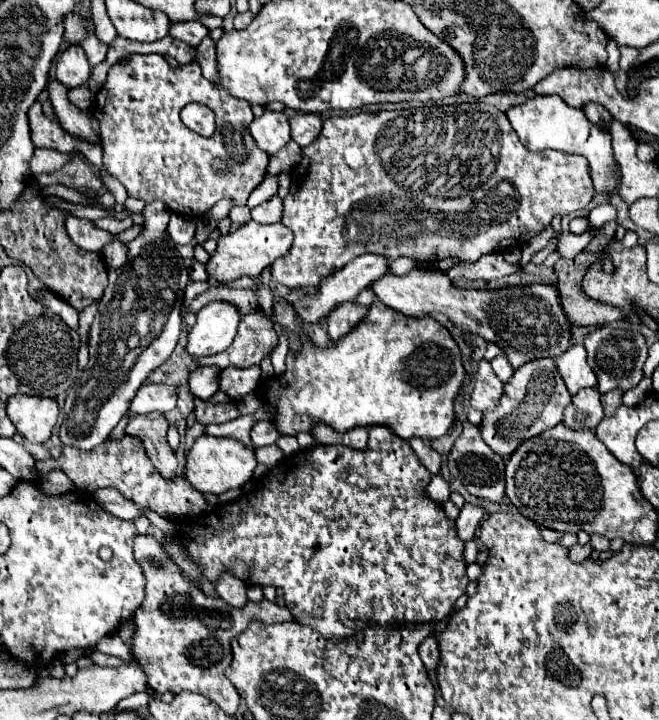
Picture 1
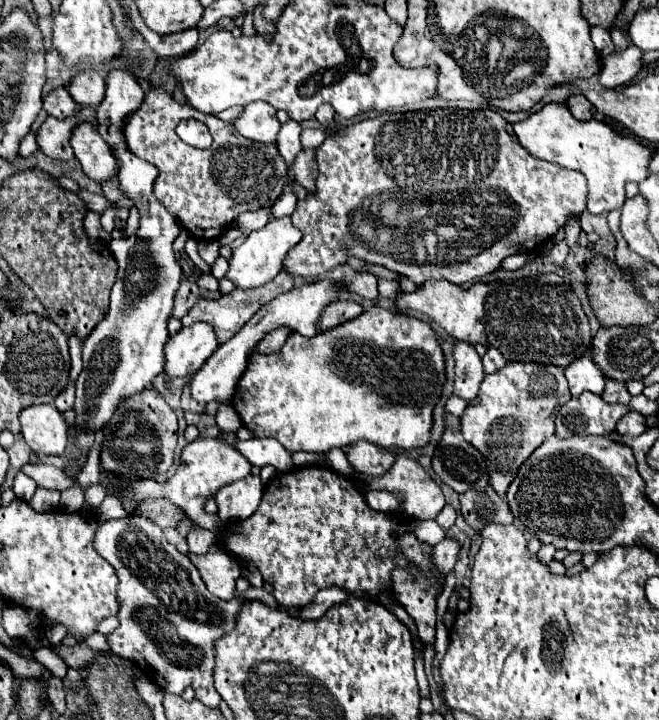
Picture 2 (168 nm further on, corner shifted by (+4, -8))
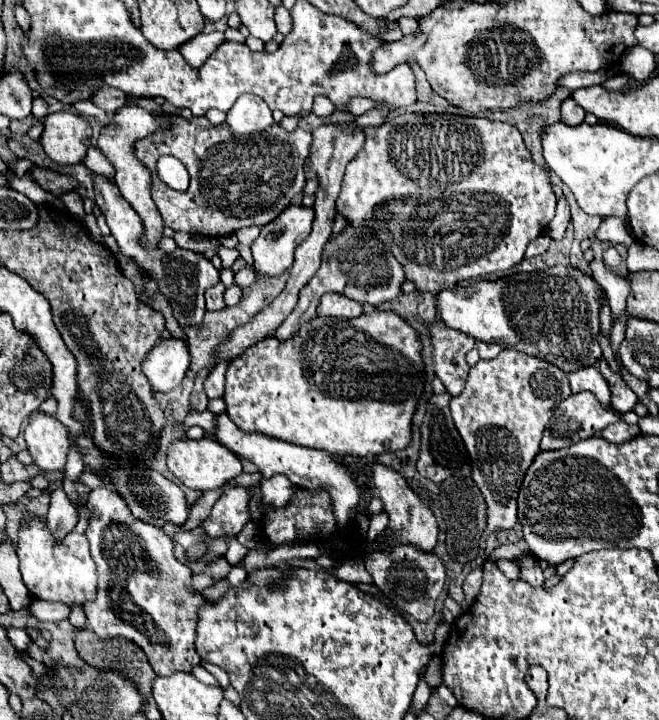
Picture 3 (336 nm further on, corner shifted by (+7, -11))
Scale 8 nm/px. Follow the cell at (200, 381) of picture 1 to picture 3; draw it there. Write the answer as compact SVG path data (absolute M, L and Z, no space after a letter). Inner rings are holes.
M223 358L219 360L213 370L209 372L203 390L207 394L207 398L223 398L223 388L225 388L225 372L227 372L227 364L231 364L231 358Z

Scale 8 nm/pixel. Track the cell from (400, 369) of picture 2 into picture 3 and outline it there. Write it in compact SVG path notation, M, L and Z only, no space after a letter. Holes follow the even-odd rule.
M373 310L371 314L361 314L359 318L353 320L337 320L337 318L313 318L311 322L303 324L299 334L293 336L287 342L277 342L273 336L267 336L265 340L259 340L251 348L247 348L237 360L233 360L227 368L227 380L225 380L225 404L227 404L227 416L243 430L243 432L259 432L271 438L285 438L283 442L305 446L305 448L315 448L315 450L325 450L335 456L351 454L351 456L379 456L383 452L397 452L403 450L411 444L411 422L413 414L417 408L417 402L423 394L425 388L425 366L421 358L421 334L409 326L399 314L395 312L385 312L385 310Z

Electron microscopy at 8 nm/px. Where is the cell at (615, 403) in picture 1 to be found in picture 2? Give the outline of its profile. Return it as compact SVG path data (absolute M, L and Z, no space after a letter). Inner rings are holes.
M606 379L606 389L602 393L604 401L616 401L616 403L628 403L632 397L626 389L626 383L622 381L614 381L614 379Z

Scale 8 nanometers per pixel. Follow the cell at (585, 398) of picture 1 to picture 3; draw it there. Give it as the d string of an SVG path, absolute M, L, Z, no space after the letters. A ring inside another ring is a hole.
M589 392L571 394L569 398L561 400L555 414L551 416L551 420L543 432L541 450L557 450L557 448L571 446L571 444L591 438L591 436L601 436L603 428L607 428L609 424L615 424L619 420L621 420L621 414L613 406L601 406L601 402L593 394L589 394Z

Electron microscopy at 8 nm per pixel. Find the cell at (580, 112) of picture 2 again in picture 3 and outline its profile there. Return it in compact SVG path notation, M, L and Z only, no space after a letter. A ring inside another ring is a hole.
M567 98L563 104L561 104L561 120L567 124L567 126L579 126L583 120L585 120L585 110L575 104L573 98Z

